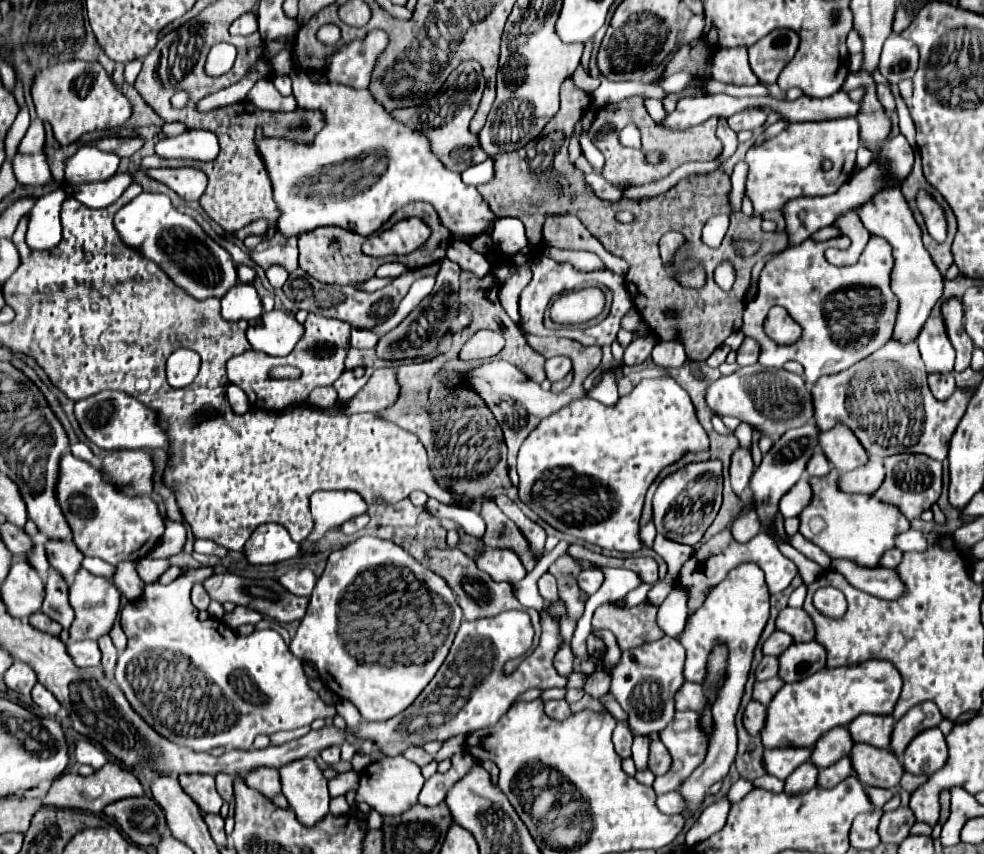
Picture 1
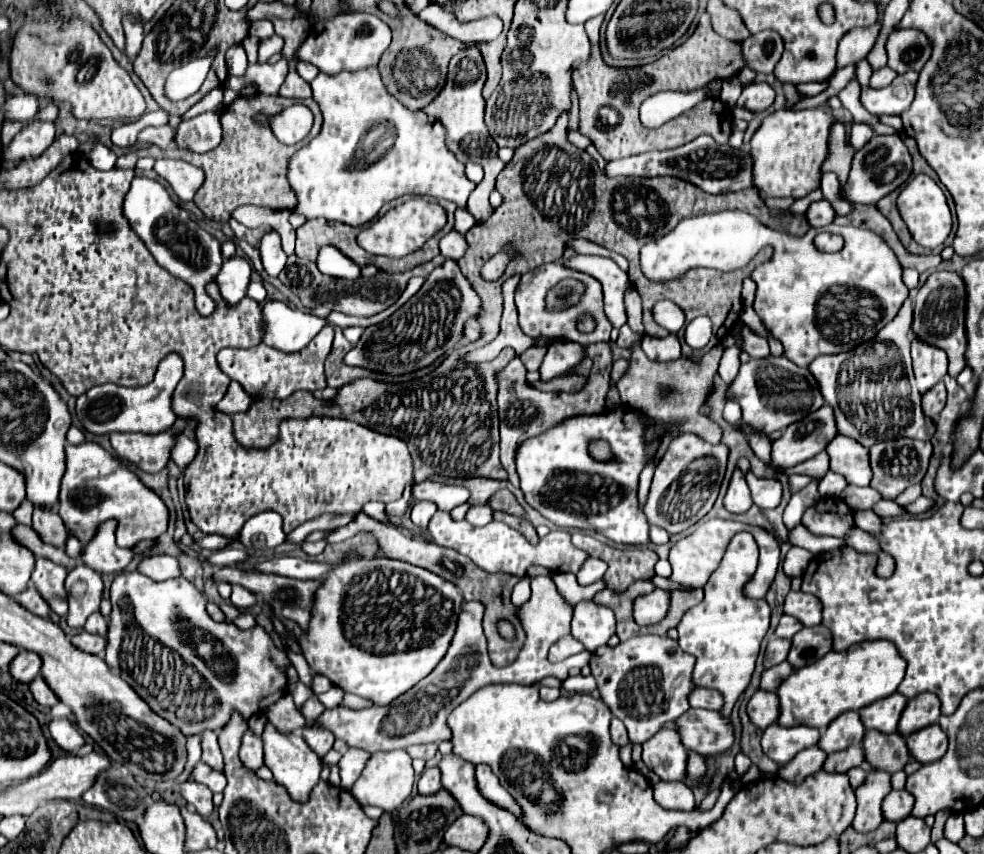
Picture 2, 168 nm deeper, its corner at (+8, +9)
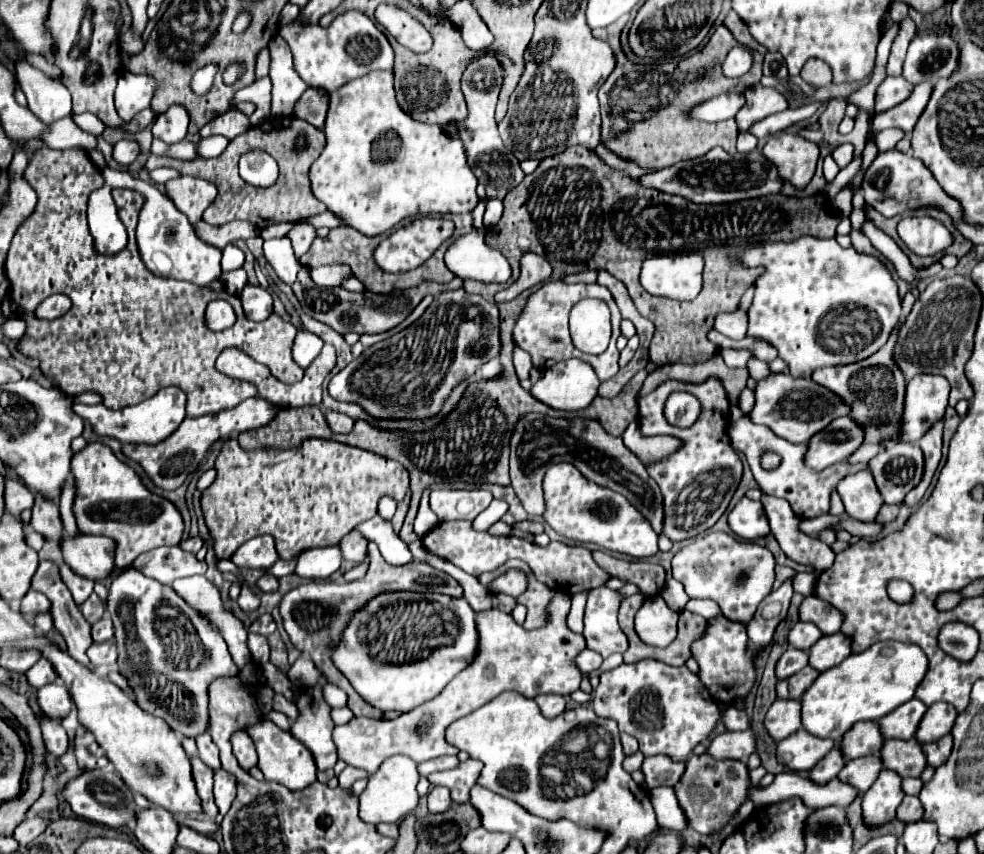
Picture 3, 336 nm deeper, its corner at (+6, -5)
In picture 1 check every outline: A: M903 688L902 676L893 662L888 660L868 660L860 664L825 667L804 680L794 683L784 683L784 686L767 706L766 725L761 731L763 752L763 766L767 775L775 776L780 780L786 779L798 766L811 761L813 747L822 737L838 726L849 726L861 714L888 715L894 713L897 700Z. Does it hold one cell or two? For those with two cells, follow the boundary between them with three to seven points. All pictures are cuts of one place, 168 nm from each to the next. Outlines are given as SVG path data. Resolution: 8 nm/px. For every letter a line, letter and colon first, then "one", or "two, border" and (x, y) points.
A: two, border (812, 747), (787, 745), (765, 748)

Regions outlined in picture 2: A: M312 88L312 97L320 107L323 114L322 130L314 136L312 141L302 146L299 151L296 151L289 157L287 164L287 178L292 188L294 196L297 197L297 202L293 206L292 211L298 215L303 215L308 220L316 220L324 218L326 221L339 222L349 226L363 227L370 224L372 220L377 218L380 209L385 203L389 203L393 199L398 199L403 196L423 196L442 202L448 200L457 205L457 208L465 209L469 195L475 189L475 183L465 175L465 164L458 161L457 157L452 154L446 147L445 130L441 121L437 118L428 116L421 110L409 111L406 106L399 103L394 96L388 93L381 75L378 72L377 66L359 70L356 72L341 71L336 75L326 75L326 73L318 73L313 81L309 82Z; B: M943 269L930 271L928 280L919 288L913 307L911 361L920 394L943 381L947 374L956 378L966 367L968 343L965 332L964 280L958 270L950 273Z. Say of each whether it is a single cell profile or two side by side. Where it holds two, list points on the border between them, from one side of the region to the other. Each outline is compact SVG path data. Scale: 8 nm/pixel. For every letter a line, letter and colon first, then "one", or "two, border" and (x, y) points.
A: one
B: two, border (912, 335), (934, 344), (946, 354), (948, 373)

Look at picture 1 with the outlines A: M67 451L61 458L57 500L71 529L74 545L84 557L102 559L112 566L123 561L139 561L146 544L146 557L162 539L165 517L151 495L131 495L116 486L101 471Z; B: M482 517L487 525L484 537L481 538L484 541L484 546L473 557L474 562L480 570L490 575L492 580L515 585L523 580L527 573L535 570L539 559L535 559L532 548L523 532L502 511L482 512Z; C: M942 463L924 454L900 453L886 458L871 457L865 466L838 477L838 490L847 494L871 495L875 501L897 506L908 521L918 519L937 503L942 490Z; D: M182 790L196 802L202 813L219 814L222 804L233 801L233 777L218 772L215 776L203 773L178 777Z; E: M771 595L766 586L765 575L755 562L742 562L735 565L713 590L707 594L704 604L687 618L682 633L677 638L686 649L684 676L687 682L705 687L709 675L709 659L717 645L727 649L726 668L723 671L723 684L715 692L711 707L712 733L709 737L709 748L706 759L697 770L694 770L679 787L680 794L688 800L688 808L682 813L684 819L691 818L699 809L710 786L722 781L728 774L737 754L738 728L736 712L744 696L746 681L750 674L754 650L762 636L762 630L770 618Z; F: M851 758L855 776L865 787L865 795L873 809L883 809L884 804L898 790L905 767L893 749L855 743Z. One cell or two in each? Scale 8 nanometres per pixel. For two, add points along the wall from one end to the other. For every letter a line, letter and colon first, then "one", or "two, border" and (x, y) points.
A: one
B: two, border (484, 545), (510, 548), (519, 557), (527, 572)
C: two, border (883, 458), (884, 476), (881, 483), (870, 494)
D: two, border (215, 776), (215, 787), (225, 802)
E: one
F: two, border (865, 787), (876, 786), (892, 790)

